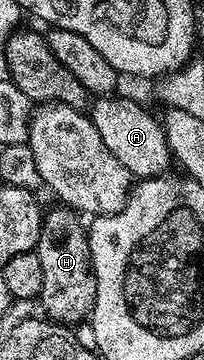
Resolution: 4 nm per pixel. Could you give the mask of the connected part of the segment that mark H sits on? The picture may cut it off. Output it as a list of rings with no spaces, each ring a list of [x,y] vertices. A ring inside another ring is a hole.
[[[56,205],[44,212],[41,221],[41,236],[35,248],[43,264],[43,289],[39,307],[54,323],[74,325],[80,319],[90,318],[95,301],[95,273],[89,248],[90,236],[87,227],[81,224],[82,216],[64,205]]]

